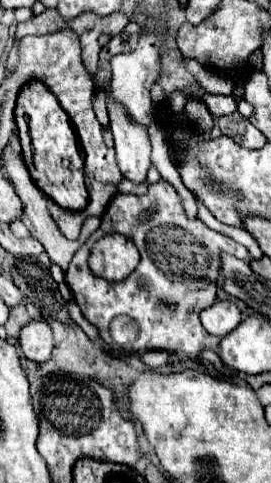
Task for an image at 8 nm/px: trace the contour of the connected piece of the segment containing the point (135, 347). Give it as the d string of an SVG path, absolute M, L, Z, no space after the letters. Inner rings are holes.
M159 180L151 184L149 192L143 196L117 194L111 200L109 208L101 216L101 226L73 256L69 270L65 272L65 282L69 284L83 316L99 328L101 338L111 348L115 346L115 342L111 338L109 326L113 318L127 314L139 324L139 336L135 342L127 342L123 350L139 354L149 350L167 350L177 356L195 360L197 364L203 364L203 350L219 352L219 340L211 340L211 336L205 332L199 320L199 312L217 300L223 254L231 254L239 260L251 260L251 254L243 244L211 230L199 218L189 218L173 184L169 184L167 180ZM145 208L153 208L153 216L151 220L141 222L139 216L141 212L145 212ZM115 232L131 238L141 254L139 266L121 282L109 282L89 270L89 254L93 244ZM161 298L177 302L177 308L173 312L157 310L157 302Z

